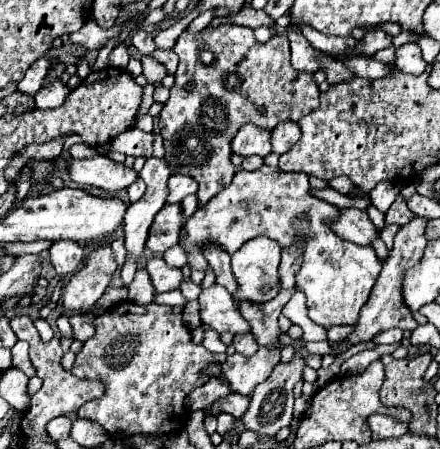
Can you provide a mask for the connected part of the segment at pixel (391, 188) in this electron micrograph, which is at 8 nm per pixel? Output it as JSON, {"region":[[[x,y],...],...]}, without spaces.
{"region":[[[382,181],[368,193],[372,205],[378,207],[382,213],[386,213],[386,209],[392,205],[396,195],[398,195],[398,187],[392,181]]]}

